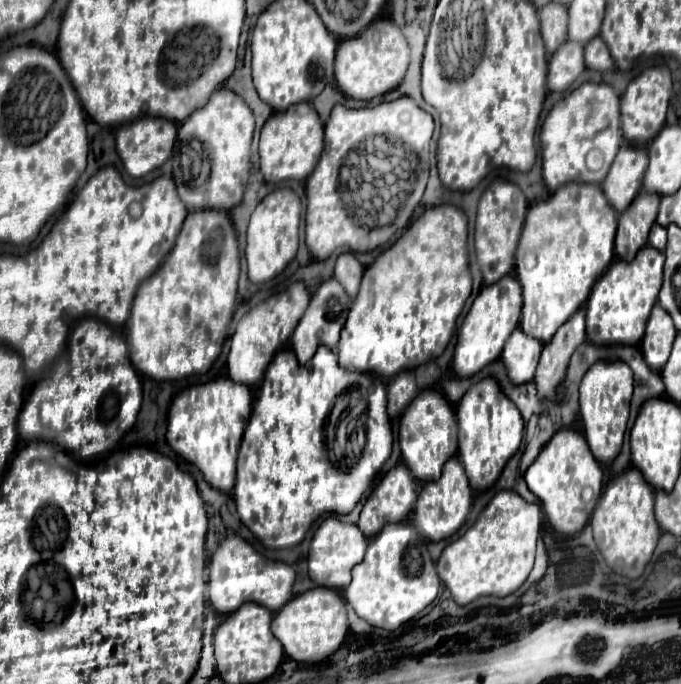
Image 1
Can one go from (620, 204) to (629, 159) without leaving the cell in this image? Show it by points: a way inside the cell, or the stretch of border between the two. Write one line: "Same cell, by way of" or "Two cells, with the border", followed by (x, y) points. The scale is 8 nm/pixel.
Same cell, by way of (620, 203)

